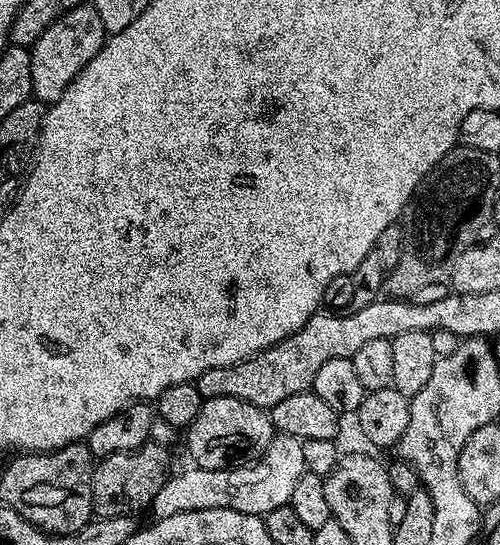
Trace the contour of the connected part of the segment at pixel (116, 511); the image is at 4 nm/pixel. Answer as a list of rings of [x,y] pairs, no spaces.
[[[147,444],[138,447],[134,451],[122,451],[118,455],[99,458],[92,470],[92,511],[96,517],[117,517],[118,515],[136,515],[139,509],[147,510],[151,506],[154,495],[162,487],[162,483],[168,480],[169,450],[163,445]]]

